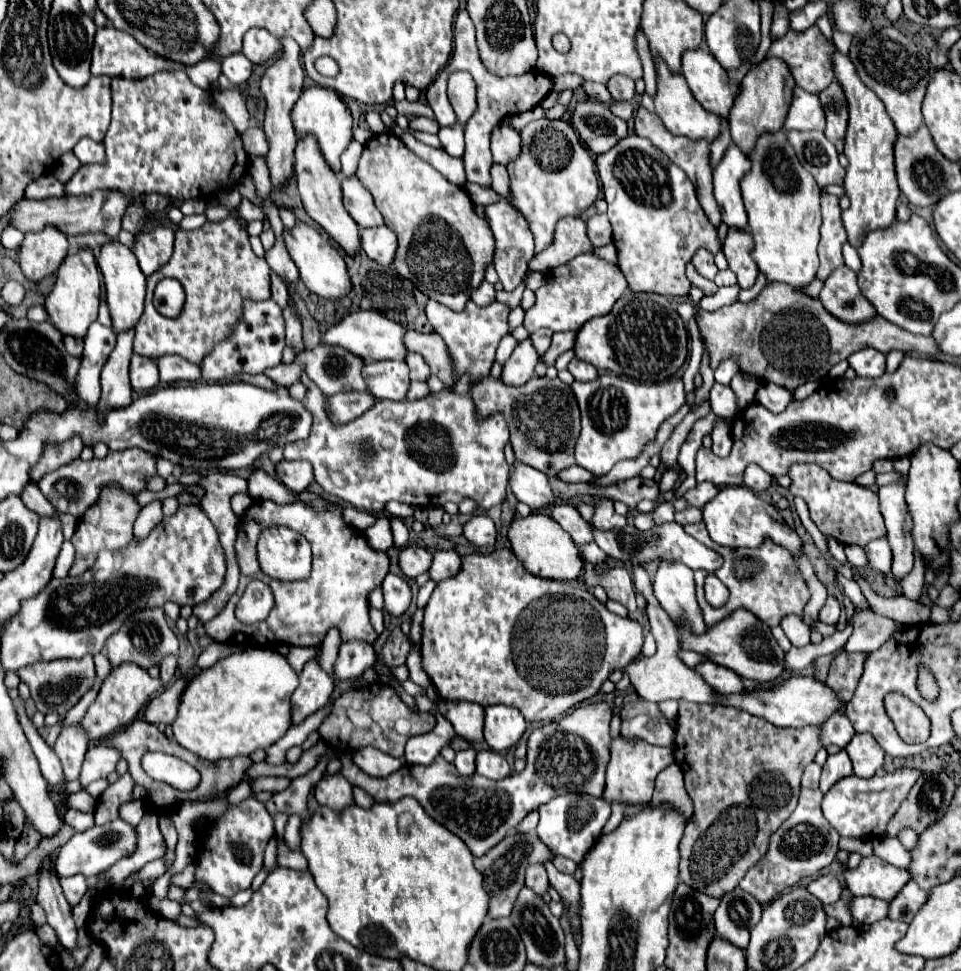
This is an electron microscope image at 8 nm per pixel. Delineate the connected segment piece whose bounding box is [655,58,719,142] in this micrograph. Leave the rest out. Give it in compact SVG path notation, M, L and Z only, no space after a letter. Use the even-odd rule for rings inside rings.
M655 58L655 70L657 70L655 112L663 120L665 128L671 134L687 136L687 138L693 138L693 140L705 138L705 140L713 142L713 138L719 134L719 118L717 118L717 114L711 114L709 110L703 110L703 106L699 106L695 102L695 96L691 94L683 74L671 74L671 70L667 70L667 64L663 62L663 58Z

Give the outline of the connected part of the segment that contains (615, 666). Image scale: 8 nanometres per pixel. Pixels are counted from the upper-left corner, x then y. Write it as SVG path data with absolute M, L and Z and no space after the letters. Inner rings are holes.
M509 548L491 554L467 554L461 570L439 582L425 606L423 670L441 700L469 700L481 706L515 706L527 722L559 718L565 710L595 696L613 670L625 670L643 652L643 626L605 608L575 582L555 582L531 576Z

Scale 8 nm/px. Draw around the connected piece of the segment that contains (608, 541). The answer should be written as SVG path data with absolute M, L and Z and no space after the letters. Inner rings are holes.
M665 522L659 526L653 526L647 532L637 530L633 524L619 528L619 530L611 530L611 532L599 532L597 528L593 530L595 534L595 544L609 556L621 562L629 562L629 564L637 564L637 566L645 566L653 560L669 560L669 562L683 562L685 566L693 568L693 570L707 570L713 572L723 564L721 554L717 554L715 550L707 548L703 542L695 540L691 534L687 534L683 530L681 524L677 522Z

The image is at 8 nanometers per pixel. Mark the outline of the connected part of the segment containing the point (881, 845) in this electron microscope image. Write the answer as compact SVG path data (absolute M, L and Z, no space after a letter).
M875 838L873 840L873 850L879 858L883 858L885 862L899 866L899 868L907 868L911 864L911 852L897 840L897 838Z

